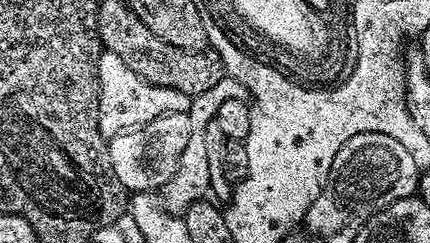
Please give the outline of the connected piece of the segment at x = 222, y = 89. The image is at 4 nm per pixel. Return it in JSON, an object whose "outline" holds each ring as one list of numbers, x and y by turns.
{"outline":[[224,77,214,84,214,88,207,92,195,95,188,109,187,116,190,120,190,141,186,143,186,148,182,152,182,160,170,176,170,180,158,192,161,206,169,210,172,214,182,216,190,208,190,204,203,202,209,197,208,188,208,161,206,160,206,124,214,121,218,112,218,104,223,104,225,100,234,100,235,98,248,98,248,89,238,80,230,77]]}

